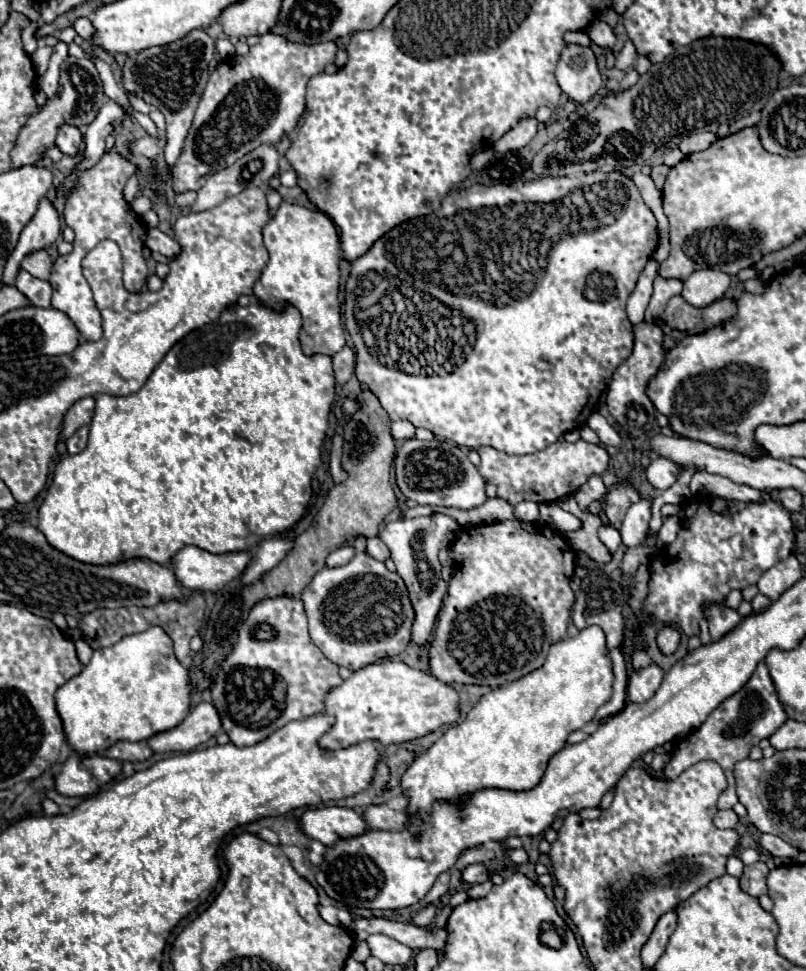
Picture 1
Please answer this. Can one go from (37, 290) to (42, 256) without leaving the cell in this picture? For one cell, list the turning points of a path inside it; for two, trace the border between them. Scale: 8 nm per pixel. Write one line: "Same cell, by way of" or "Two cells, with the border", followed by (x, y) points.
Two cells, with the border (21, 268), (24, 269), (24, 271), (27, 271), (29, 274), (32, 274), (34, 277), (40, 278), (44, 281), (48, 280)

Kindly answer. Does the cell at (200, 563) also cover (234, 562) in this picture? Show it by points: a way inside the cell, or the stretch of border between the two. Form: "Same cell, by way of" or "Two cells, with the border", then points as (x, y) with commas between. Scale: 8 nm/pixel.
Same cell, by way of (217, 561)

